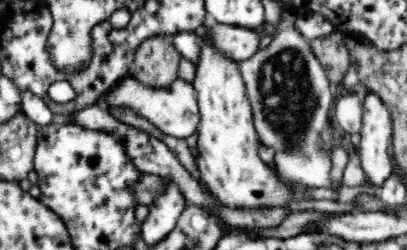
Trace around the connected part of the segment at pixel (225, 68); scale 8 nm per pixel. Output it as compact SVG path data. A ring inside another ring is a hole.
M205 26L198 31L198 59L195 64L196 74L192 81L194 91L197 92L198 109L200 110L200 123L197 132L199 140L197 143L196 163L201 172L201 180L206 189L218 199L218 202L229 209L261 209L261 207L287 207L297 201L311 201L311 199L333 200L336 192L331 188L307 188L304 192L293 193L288 185L278 181L273 165L265 164L259 156L260 141L256 133L253 120L253 109L249 104L248 92L245 89L244 78L240 74L239 61L233 61L227 54L216 49L212 34Z

